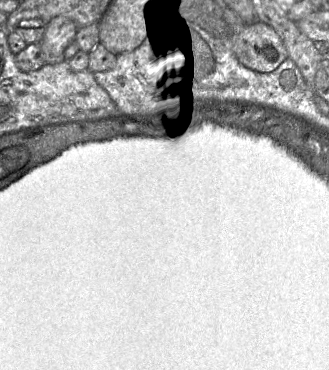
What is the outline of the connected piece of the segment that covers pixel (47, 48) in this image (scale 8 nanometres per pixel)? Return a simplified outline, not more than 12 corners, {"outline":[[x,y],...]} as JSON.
{"outline":[[57,16],[40,41],[45,64],[65,60],[77,25]]}

